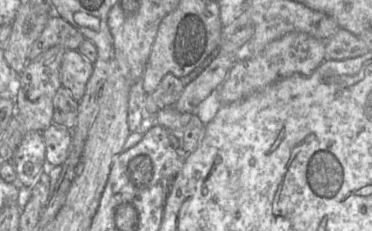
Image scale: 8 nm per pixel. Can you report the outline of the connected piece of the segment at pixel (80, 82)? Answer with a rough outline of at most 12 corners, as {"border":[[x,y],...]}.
{"border":[[68,49],[61,84],[78,102],[93,64],[79,50]]}

